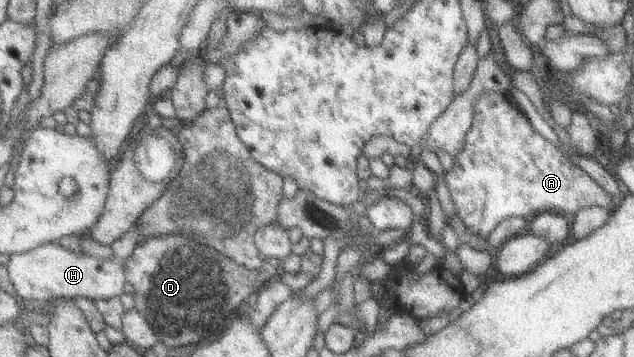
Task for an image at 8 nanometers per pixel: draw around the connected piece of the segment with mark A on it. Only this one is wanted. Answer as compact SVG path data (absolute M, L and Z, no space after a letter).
M497 91L478 94L472 102L472 121L465 133L464 145L453 157L451 169L444 172L450 200L465 229L487 239L493 228L507 218L530 219L542 213L557 213L570 218L577 210L591 206L613 211L609 195L587 173L573 165L563 151L534 131L529 120L521 114L513 109L506 95Z

